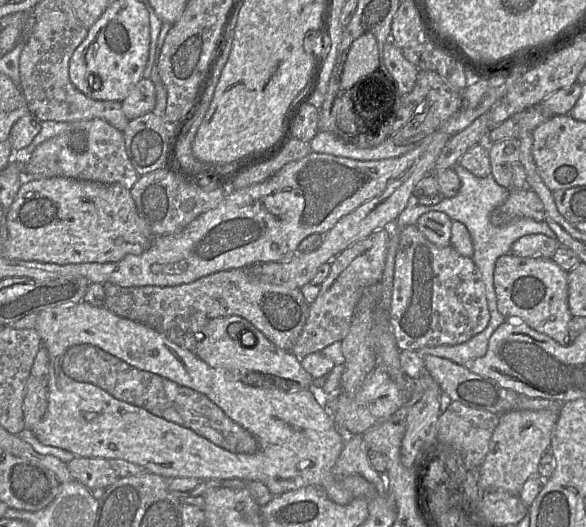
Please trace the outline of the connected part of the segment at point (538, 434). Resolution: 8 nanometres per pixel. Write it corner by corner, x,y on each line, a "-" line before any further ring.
516,410
500,414
489,451
478,469
480,494
484,490
504,490
519,495
528,478
538,474
543,454
551,448
552,431
559,413
550,410

